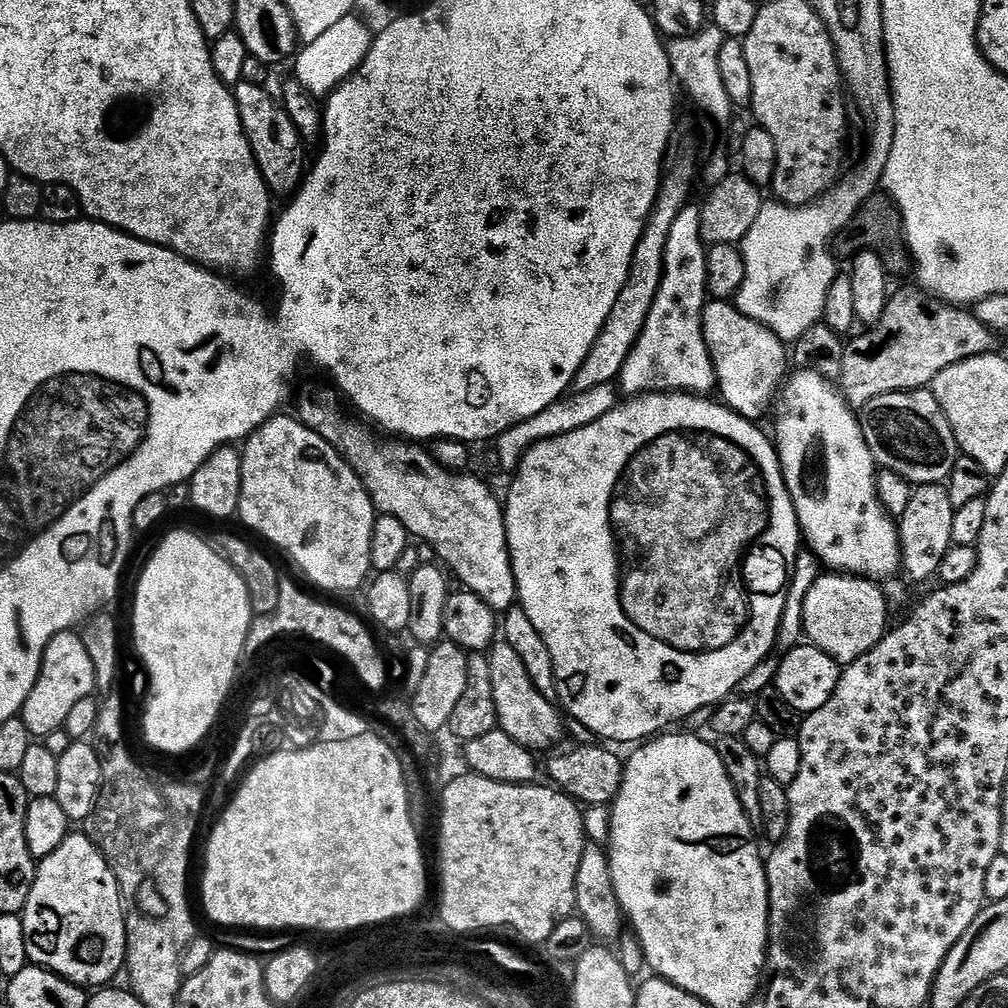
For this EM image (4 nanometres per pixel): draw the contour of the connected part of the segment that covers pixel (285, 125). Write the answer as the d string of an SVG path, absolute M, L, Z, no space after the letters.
M238 86L233 89L233 96L238 106L239 117L242 119L244 133L250 142L251 152L258 162L263 180L267 182L273 195L287 197L295 193L302 182L306 168L303 148L305 145L279 101L274 96L273 99L266 91L268 90L264 88Z

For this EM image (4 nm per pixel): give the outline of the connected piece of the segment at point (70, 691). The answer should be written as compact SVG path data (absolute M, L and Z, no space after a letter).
M75 631L59 632L44 648L44 657L40 663L40 673L34 682L34 690L30 690L30 698L26 698L22 718L26 726L32 731L33 737L43 738L49 736L54 730L63 728L66 718L70 715L70 709L76 703L82 702L82 698L93 695L96 692L96 680L94 663L83 646L83 638Z

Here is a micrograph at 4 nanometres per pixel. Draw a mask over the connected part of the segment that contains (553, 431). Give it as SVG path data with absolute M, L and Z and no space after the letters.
M603 384L588 391L573 393L557 400L534 418L527 419L526 422L518 423L510 430L504 431L494 442L499 466L508 472L507 474L515 473L524 453L538 441L549 440L550 437L558 437L596 422L598 418L602 418L603 414L608 414L610 410L618 406L616 396L618 397L618 392L612 384Z

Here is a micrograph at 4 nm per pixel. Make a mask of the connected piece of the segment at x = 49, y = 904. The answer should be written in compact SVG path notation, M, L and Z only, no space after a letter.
M68 835L62 842L62 846L58 846L58 850L54 850L54 854L43 857L37 863L34 886L30 890L30 898L26 898L26 906L22 913L22 919L26 934L26 954L33 965L47 968L50 972L57 972L64 980L69 980L72 984L79 984L88 990L99 990L111 985L115 981L112 979L119 972L121 975L128 958L128 935L126 934L126 922L124 921L124 900L120 897L120 887L118 886L118 878L114 878L114 870L110 870L106 858L98 850L98 846L94 841L92 841L91 835Z

